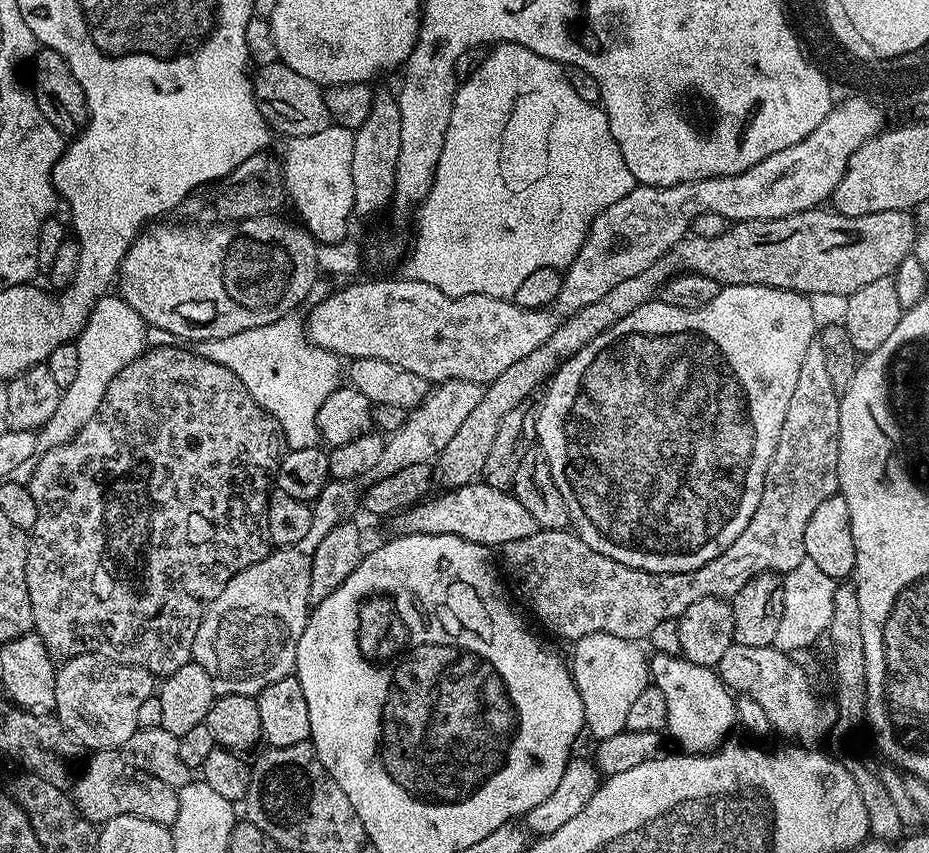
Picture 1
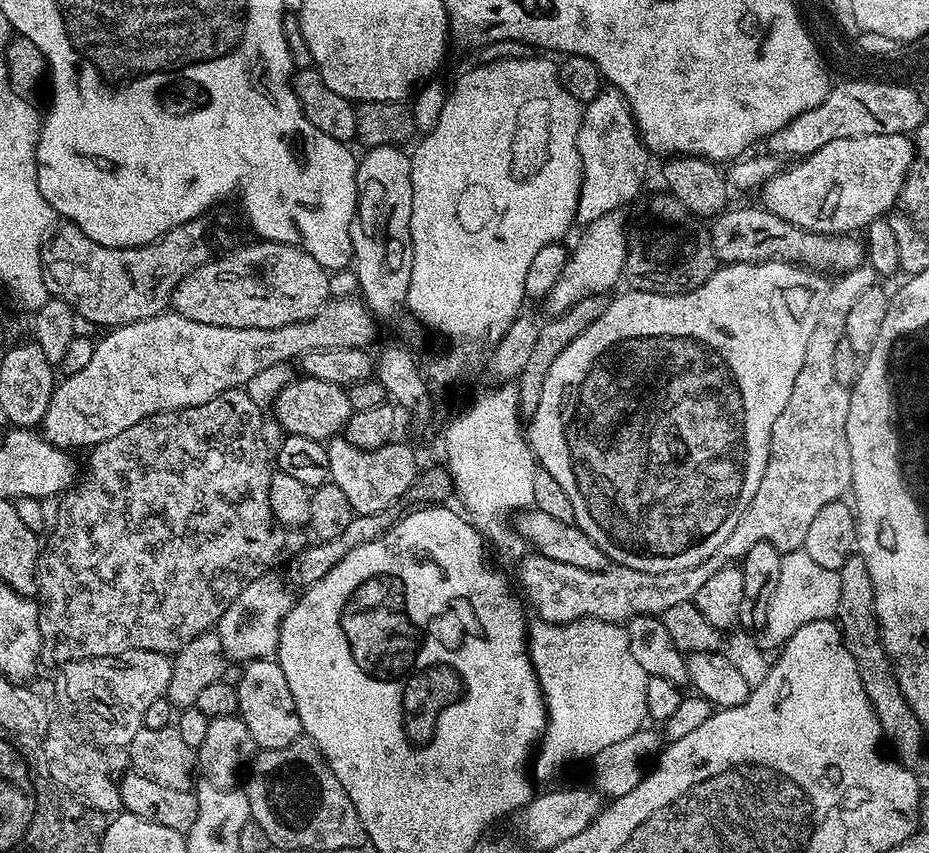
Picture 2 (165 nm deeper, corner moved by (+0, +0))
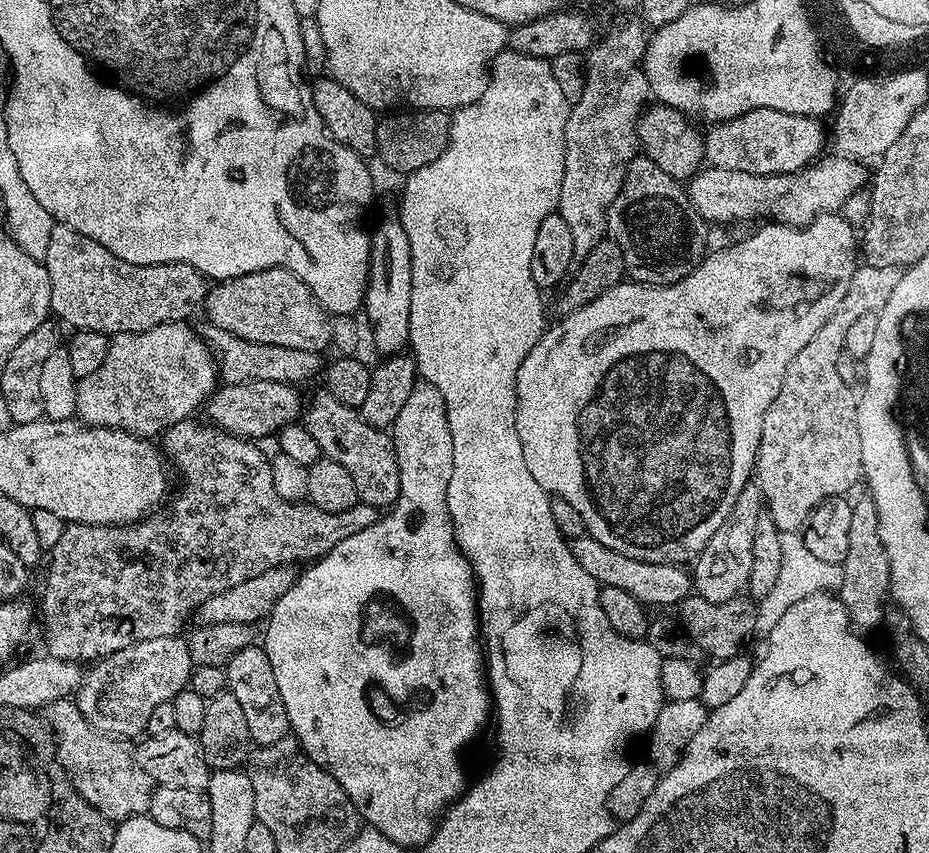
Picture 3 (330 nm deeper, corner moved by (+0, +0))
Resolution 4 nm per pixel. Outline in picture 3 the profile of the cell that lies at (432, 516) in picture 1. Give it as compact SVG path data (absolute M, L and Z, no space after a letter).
M579 536L570 544L578 566L590 574L601 586L614 586L617 590L626 590L633 598L638 598L645 606L657 604L660 610L668 610L671 606L679 606L686 597L693 595L694 585L691 571L687 567L666 562L642 562L638 558L626 558L626 554L618 554L618 550L610 550L610 546L602 546L593 536Z

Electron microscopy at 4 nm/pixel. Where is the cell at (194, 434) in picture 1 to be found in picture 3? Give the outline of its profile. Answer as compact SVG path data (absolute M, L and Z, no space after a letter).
M189 418L170 426L162 434L162 451L169 461L180 471L184 479L184 485L176 497L173 495L168 503L165 503L159 510L147 515L143 520L137 520L134 524L68 524L62 530L62 539L58 546L54 546L50 553L52 561L48 564L48 581L44 584L44 597L38 604L38 612L44 615L44 644L47 655L59 660L75 660L77 662L95 662L103 657L114 654L131 644L146 642L150 638L166 638L175 636L181 631L180 627L191 621L193 614L206 602L206 598L214 598L214 594L222 594L222 590L230 590L230 586L238 586L238 582L246 582L250 578L258 578L271 568L277 568L283 564L293 566L303 565L305 562L315 562L326 555L338 542L350 538L360 531L366 530L366 526L374 526L378 519L378 510L369 504L357 502L350 506L350 510L338 510L327 512L318 510L311 502L297 502L278 498L278 490L274 490L274 478L272 477L272 465L269 457L259 452L257 445L251 440L243 440L241 436L231 436L211 422L199 424L196 418Z

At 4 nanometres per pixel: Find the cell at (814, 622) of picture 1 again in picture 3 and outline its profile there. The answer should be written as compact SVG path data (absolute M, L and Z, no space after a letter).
M801 531L781 532L779 541L782 555L781 573L778 574L778 579L774 582L774 587L770 590L770 593L757 603L752 634L757 641L760 639L760 642L767 641L770 632L774 630L774 626L778 624L779 619L786 614L790 606L794 606L796 602L800 602L803 598L808 598L820 591L839 589L841 584L840 565L819 561L806 548Z

